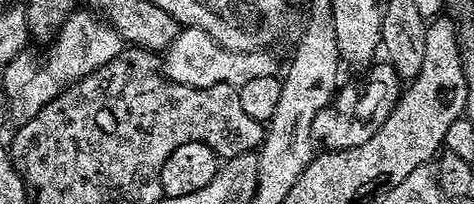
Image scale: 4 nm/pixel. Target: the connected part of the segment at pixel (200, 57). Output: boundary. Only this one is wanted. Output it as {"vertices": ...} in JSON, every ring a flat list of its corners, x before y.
{"vertices":[[191,27,185,28,174,39,174,43,168,46,162,57,162,72,169,81,179,85,192,85,196,89,205,89,211,85,229,85,240,86,255,77,270,77,277,72,275,65,272,63,271,52,257,51,254,53,232,53,228,49,223,49,221,45,216,44,207,33,201,29]]}

